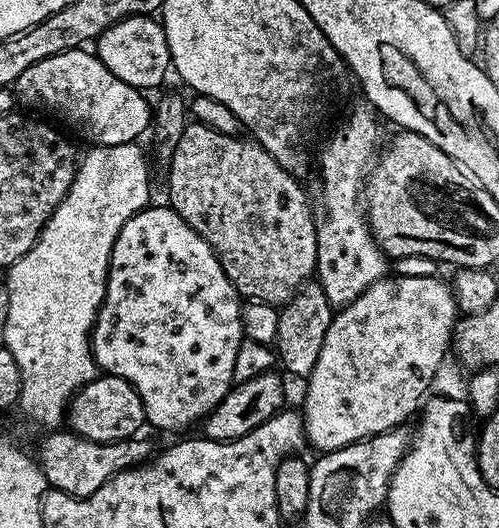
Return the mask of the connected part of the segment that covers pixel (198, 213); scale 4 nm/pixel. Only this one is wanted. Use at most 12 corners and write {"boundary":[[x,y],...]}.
{"boundary":[[189,122],[168,203],[238,296],[314,275],[317,220],[256,139]]}

